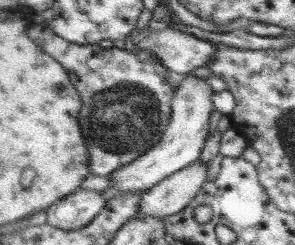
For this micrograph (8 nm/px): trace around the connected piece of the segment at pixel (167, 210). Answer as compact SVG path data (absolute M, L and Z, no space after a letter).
M196 160L179 171L165 176L159 183L143 192L137 202L136 217L167 217L179 213L187 204L192 203L196 193L205 182L207 163Z

